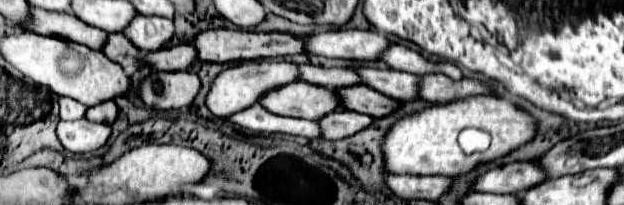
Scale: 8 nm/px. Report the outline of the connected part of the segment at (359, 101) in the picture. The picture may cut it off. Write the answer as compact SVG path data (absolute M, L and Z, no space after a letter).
M354 85L354 87L344 87L338 91L342 107L350 111L358 111L364 115L370 115L374 119L392 115L394 111L400 109L400 101L386 97L366 85Z

